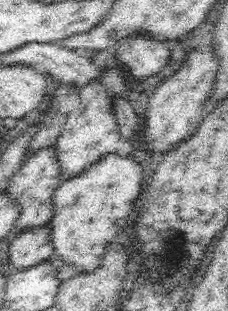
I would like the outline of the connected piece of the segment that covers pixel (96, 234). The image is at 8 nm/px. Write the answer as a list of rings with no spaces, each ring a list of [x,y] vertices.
[[[111,151],[97,157],[97,161],[71,175],[65,182],[61,181],[54,193],[56,212],[51,222],[54,251],[61,255],[64,262],[73,264],[80,272],[93,272],[101,266],[108,242],[116,237],[123,225],[133,220],[133,207],[141,193],[144,180],[143,169],[140,161],[132,153],[121,157],[119,153]]]

